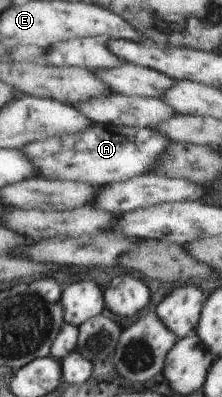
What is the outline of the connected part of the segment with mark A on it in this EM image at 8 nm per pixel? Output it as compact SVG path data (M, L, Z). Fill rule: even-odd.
M93 126L83 132L53 136L45 140L31 141L19 148L19 152L29 159L39 174L47 180L73 180L89 184L107 184L113 180L125 180L149 172L157 158L161 158L163 148L172 141L163 138L156 130L149 128L127 128L127 126Z

